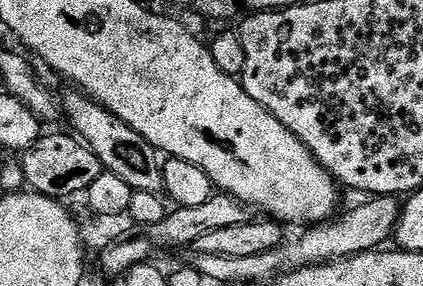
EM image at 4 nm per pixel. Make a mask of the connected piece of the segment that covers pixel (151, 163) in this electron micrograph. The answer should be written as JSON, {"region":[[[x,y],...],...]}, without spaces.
{"region":[[[70,90],[66,100],[64,96],[64,116],[70,119],[75,133],[92,149],[96,158],[100,158],[103,169],[116,178],[124,178],[128,186],[135,192],[157,192],[164,189],[163,157],[157,148],[153,148],[136,130],[132,130],[120,117],[112,115],[102,104],[90,99],[89,96]]]}

